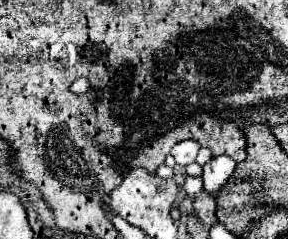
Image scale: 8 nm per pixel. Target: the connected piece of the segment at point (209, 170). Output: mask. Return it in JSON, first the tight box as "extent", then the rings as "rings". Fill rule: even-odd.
{"extent":[203,157,235,195],"rings":[[[215,157],[211,163],[203,167],[203,191],[217,195],[233,175],[233,169],[235,161],[231,157]]]}

